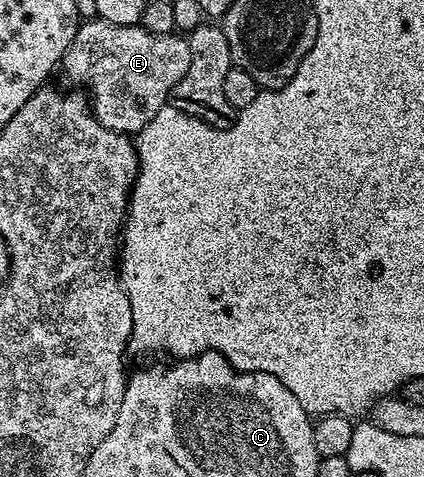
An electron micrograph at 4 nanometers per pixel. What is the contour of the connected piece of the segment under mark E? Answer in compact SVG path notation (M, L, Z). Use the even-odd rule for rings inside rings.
M98 18L80 23L61 61L61 72L75 83L72 85L89 93L89 103L101 126L124 134L139 133L157 110L168 107L173 86L185 78L185 70L189 70L189 46L182 35L153 34L139 24L114 24Z

